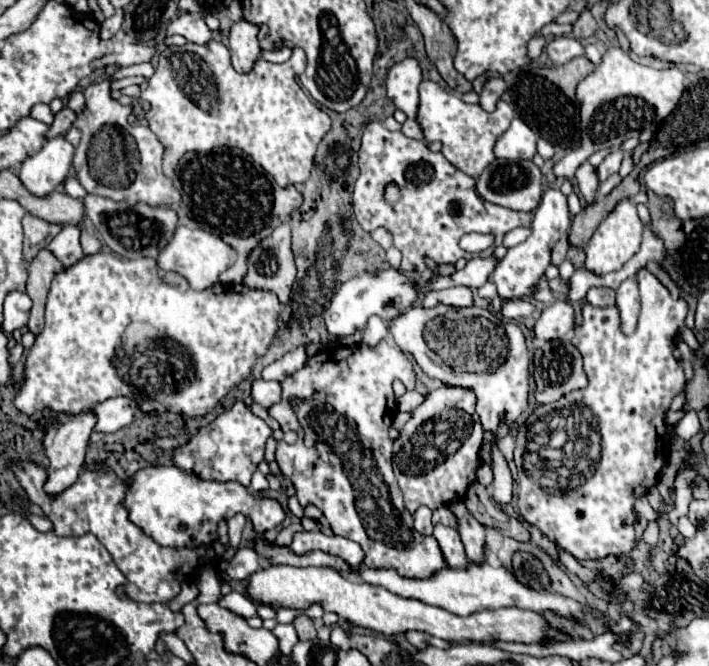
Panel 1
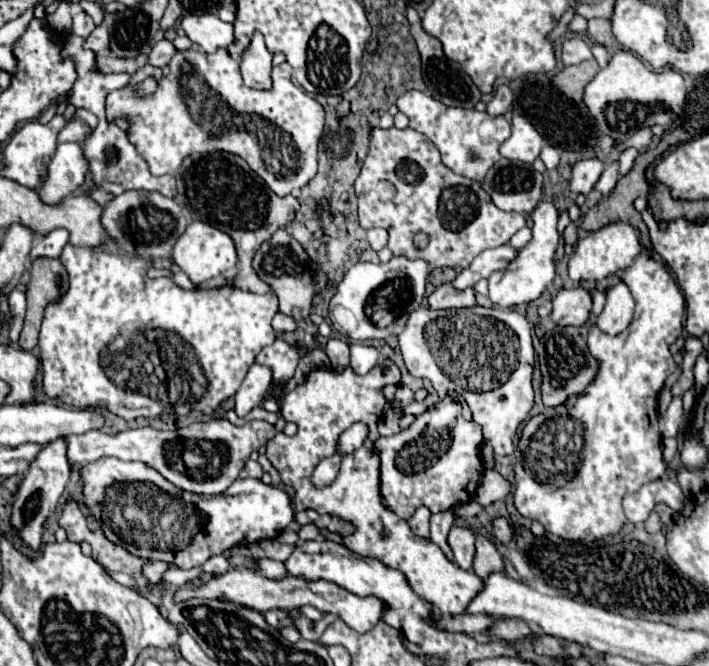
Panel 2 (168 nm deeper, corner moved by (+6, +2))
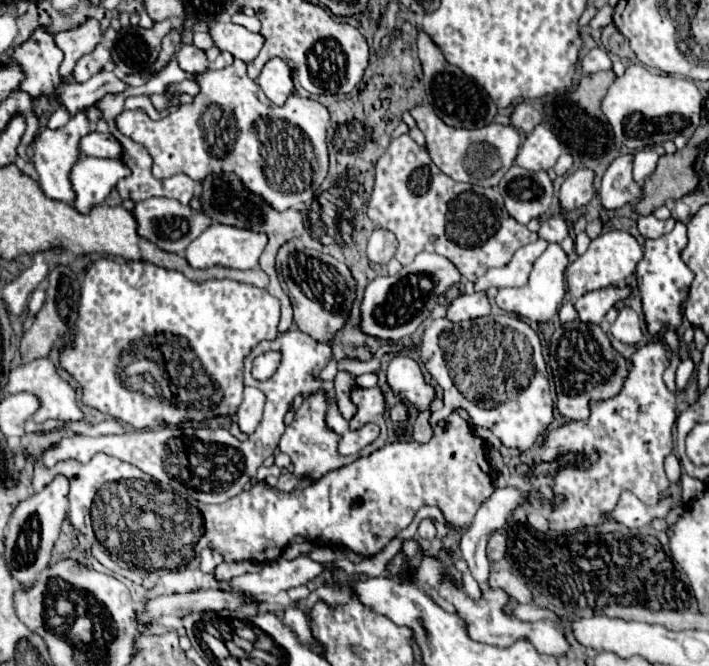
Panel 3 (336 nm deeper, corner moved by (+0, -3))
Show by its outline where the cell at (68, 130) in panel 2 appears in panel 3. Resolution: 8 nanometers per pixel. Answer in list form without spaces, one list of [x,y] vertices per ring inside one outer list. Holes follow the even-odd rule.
[[[97,130],[81,138],[79,150],[85,156],[97,156],[97,158],[119,158],[121,156],[119,142],[111,134],[101,134]]]

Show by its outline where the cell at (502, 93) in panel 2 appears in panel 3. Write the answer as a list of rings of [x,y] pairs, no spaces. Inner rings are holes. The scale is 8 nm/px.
[[[519,102],[519,104],[513,108],[511,124],[513,124],[517,130],[523,130],[525,134],[529,134],[529,130],[533,130],[533,126],[537,126],[539,122],[541,122],[541,112],[535,110],[531,104]]]

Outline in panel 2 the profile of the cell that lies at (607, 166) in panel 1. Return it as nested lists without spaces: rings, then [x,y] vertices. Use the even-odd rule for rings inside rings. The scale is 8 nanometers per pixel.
[[[599,159],[577,161],[577,163],[573,165],[571,177],[569,177],[569,187],[571,187],[571,191],[573,191],[575,195],[579,195],[579,193],[587,195],[587,193],[595,187],[595,183],[597,183],[597,179],[601,177],[603,169],[605,169],[605,165],[603,165]]]

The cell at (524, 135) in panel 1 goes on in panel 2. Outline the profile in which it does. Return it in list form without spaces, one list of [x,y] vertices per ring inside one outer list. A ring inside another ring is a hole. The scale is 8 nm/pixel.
[[[515,115],[511,121],[511,127],[513,127],[513,133],[501,145],[501,155],[511,161],[533,163],[545,145],[543,137],[523,115]]]

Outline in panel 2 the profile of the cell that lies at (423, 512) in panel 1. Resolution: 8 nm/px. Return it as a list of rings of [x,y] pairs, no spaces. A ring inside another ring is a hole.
[[[419,507],[415,511],[415,515],[407,523],[409,523],[409,527],[413,529],[415,535],[419,535],[423,539],[429,539],[429,517],[431,517],[429,509],[427,507]]]

